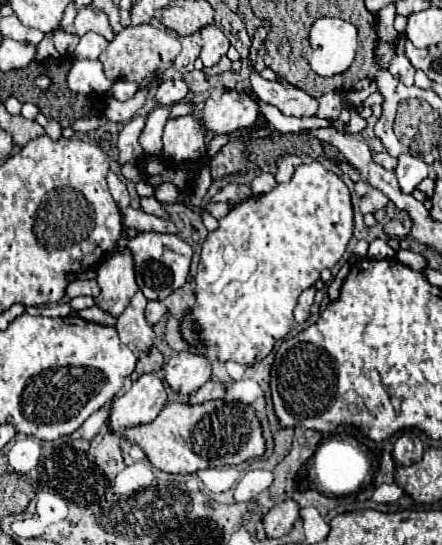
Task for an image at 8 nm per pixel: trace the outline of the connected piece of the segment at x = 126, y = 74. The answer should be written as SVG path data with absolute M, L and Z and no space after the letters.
M137 25L137 27L121 29L117 37L109 43L109 47L101 53L99 61L103 63L103 71L109 81L141 83L145 77L155 73L159 67L169 67L179 51L181 51L181 43L177 35L159 31L151 25Z

